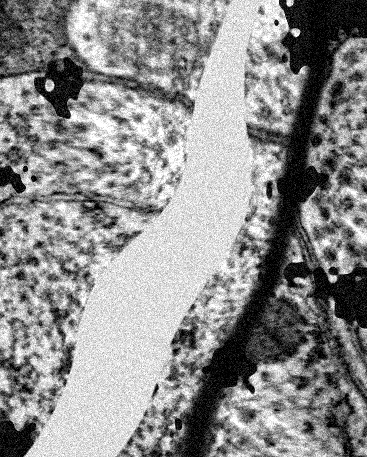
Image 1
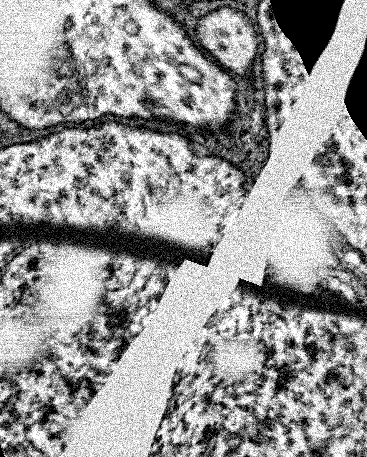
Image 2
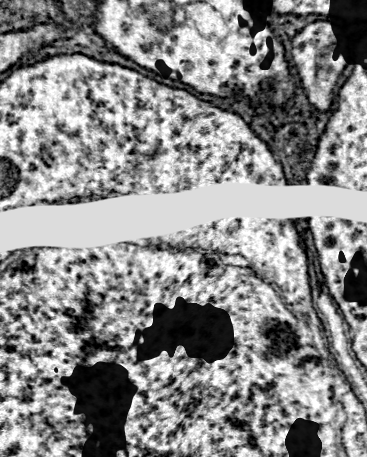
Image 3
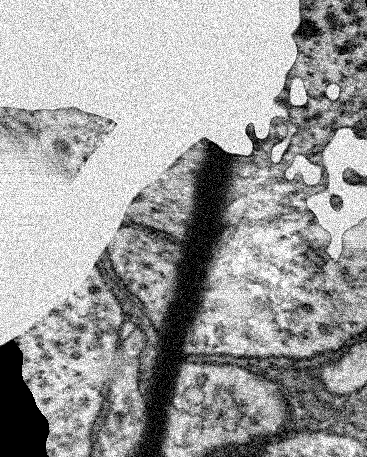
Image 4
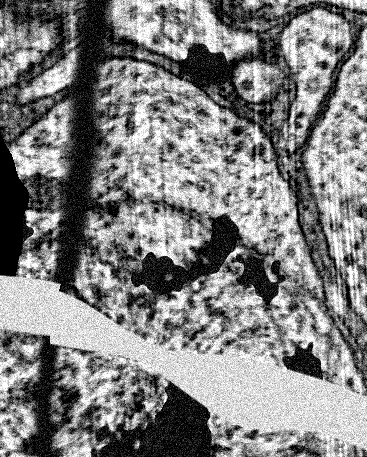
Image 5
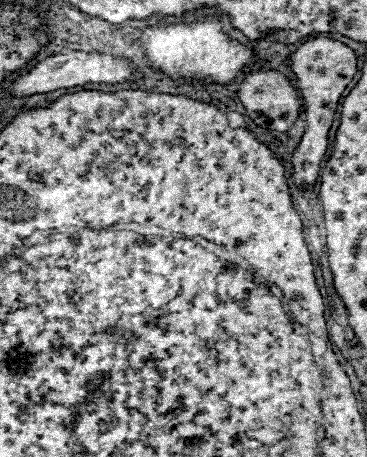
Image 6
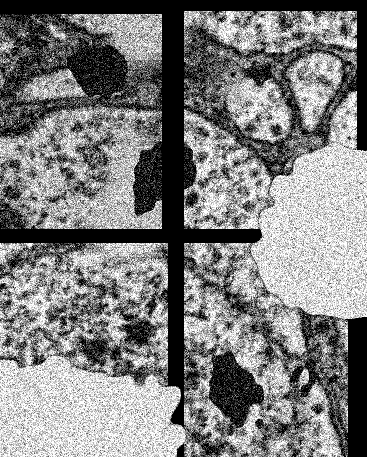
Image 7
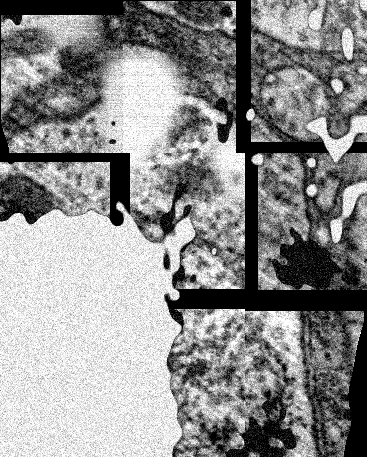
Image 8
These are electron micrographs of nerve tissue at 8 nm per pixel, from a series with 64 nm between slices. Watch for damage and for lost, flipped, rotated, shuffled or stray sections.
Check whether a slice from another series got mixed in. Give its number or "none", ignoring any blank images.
none

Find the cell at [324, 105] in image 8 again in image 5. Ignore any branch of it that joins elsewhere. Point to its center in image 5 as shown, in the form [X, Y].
[258, 80]

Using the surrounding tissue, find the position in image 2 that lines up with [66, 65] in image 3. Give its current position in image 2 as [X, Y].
[4, 161]

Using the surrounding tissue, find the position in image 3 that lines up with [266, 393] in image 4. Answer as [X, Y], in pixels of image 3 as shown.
[124, 31]

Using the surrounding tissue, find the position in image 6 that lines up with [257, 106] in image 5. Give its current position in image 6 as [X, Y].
[269, 128]

